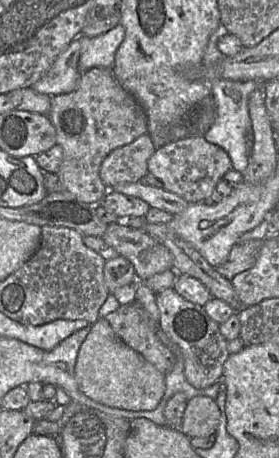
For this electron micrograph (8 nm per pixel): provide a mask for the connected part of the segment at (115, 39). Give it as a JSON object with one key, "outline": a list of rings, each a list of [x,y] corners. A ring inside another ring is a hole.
{"outline":[[[119,23],[108,32],[96,37],[80,35],[81,52],[78,68],[81,73],[91,68],[110,69],[115,60],[115,54],[125,38],[125,29]]]}

